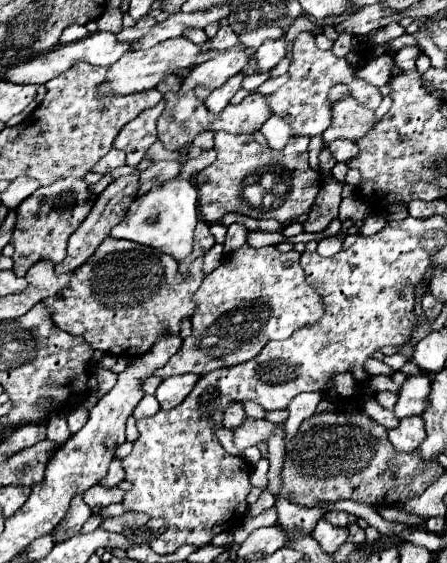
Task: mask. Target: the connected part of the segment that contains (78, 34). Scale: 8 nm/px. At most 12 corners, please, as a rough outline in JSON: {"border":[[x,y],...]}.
{"border":[[73,24],[63,30],[59,42],[71,44],[89,36],[87,28]]}

